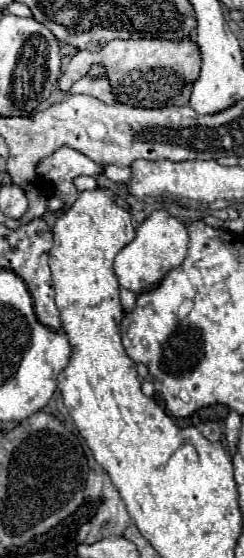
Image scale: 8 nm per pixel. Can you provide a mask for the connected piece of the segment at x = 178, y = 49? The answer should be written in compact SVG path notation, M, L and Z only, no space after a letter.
M115 39L107 43L101 51L79 51L71 57L65 73L61 75L57 89L67 93L75 81L87 75L91 65L103 65L107 79L111 83L113 95L119 103L129 107L167 107L167 105L185 105L189 101L191 87L199 75L201 59L199 49L191 39L167 41L167 39L135 39L121 41Z

